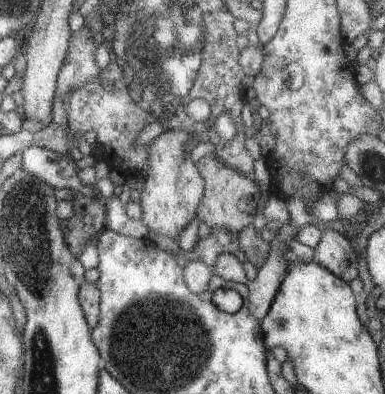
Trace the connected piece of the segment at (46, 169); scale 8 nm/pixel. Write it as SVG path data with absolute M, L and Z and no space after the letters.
M28 146L21 151L20 169L54 188L73 189L88 199L98 198L96 190L83 185L76 176L74 164L64 155L40 146Z

